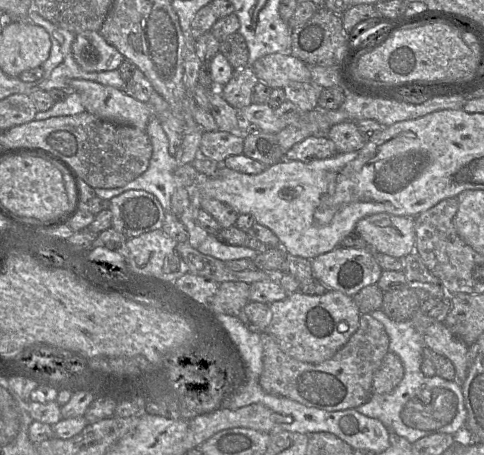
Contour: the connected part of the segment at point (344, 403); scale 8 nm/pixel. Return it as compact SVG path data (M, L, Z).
M361 314L359 327L348 342L330 359L310 364L285 354L268 332L261 334L263 370L258 383L268 394L282 396L308 407L326 411L356 409L372 396L372 381L389 352L389 336L378 320Z

